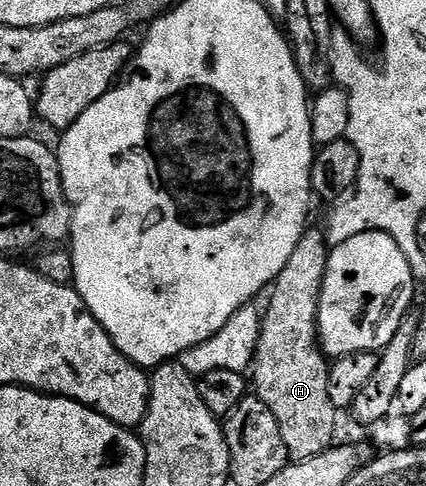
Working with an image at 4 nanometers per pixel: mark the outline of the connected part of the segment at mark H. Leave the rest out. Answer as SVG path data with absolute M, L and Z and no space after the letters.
M314 228L307 229L300 244L296 244L296 252L288 256L284 272L269 287L270 303L262 314L262 331L252 363L253 393L276 416L280 436L284 436L284 448L288 448L296 462L308 460L308 456L320 456L320 452L329 450L336 442L336 411L328 397L330 368L318 340L318 301L329 259L325 237Z

